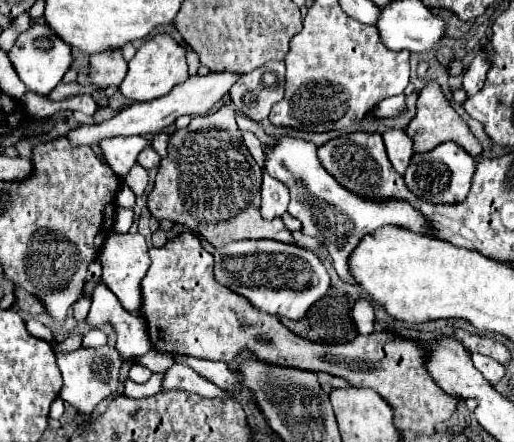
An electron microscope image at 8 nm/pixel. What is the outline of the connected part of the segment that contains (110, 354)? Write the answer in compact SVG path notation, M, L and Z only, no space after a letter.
M107 345L95 349L79 347L71 353L57 353L57 365L63 373L63 387L61 387L63 401L71 403L83 417L91 415L99 401L117 393L117 375L123 363L125 363L123 355Z

